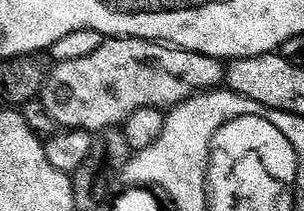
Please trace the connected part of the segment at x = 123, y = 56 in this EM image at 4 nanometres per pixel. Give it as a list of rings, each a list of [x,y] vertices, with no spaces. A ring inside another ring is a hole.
[[[130,38],[104,39],[101,50],[89,58],[64,60],[52,67],[47,85],[41,93],[41,105],[59,123],[60,129],[83,128],[92,134],[102,134],[118,129],[127,123],[131,116],[146,108],[170,110],[186,103],[192,96],[218,89],[225,80],[225,64],[211,56],[196,52],[185,52],[153,40],[132,40]]]

